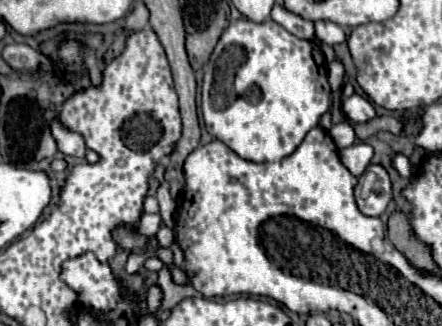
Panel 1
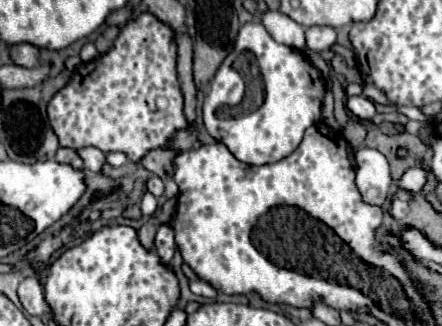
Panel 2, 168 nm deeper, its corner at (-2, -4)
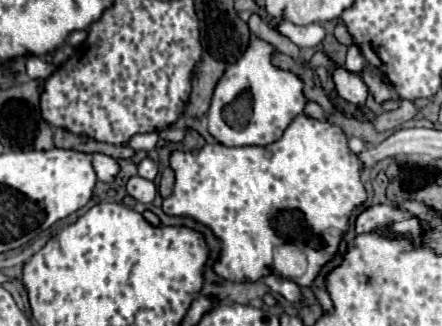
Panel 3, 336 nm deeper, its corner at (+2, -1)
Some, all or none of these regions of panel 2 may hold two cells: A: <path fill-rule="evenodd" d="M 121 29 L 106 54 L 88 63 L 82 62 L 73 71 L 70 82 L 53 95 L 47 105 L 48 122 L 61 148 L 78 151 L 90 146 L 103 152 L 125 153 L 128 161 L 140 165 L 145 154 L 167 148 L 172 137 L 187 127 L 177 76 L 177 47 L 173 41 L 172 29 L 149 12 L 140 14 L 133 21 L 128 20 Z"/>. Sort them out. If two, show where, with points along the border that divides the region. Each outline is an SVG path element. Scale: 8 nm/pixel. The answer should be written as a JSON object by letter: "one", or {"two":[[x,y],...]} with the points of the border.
{"A":"one"}

